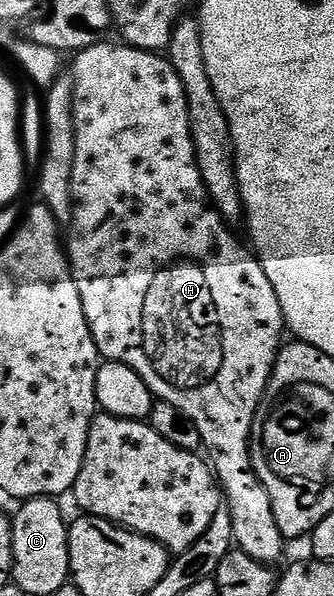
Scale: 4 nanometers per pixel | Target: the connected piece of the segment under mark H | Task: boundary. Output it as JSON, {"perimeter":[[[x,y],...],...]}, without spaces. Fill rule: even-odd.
{"perimeter":[[[110,41],[98,43],[89,49],[78,52],[74,56],[74,59],[75,71],[73,70],[73,78],[75,80],[75,88],[73,89],[73,125],[75,126],[75,156],[73,157],[73,181],[71,182],[73,209],[71,210],[71,222],[69,224],[69,230],[71,232],[68,235],[66,232],[65,235],[65,250],[71,265],[71,276],[77,285],[77,293],[81,293],[81,305],[85,309],[85,321],[89,321],[89,329],[93,333],[93,341],[97,345],[99,354],[104,360],[112,363],[120,363],[121,365],[129,365],[129,369],[133,369],[133,373],[137,373],[137,377],[141,377],[141,381],[145,381],[145,385],[149,385],[151,394],[155,396],[156,400],[168,403],[169,405],[177,405],[177,409],[181,409],[181,413],[185,413],[185,417],[189,417],[189,421],[193,421],[193,425],[197,425],[197,433],[201,433],[203,447],[206,450],[215,451],[212,455],[209,455],[209,463],[213,468],[213,474],[221,488],[221,495],[225,500],[225,510],[233,517],[234,546],[238,550],[244,551],[249,557],[253,557],[253,561],[264,565],[275,565],[275,562],[283,555],[285,540],[281,529],[277,529],[277,521],[273,517],[269,493],[265,493],[261,481],[255,476],[255,471],[251,467],[251,452],[249,448],[251,446],[251,425],[255,422],[255,410],[259,408],[259,403],[263,400],[263,395],[267,391],[267,383],[271,379],[271,370],[275,367],[275,359],[279,356],[279,348],[285,339],[285,324],[283,322],[283,314],[281,313],[281,301],[277,301],[277,293],[273,293],[273,285],[269,281],[269,277],[265,277],[265,269],[261,269],[259,260],[255,258],[252,248],[244,240],[243,244],[231,232],[234,230],[219,216],[217,209],[211,203],[210,197],[207,196],[207,190],[201,181],[201,173],[197,169],[197,161],[195,160],[193,137],[189,129],[189,109],[185,101],[185,89],[181,85],[181,77],[177,77],[177,69],[173,69],[171,60],[162,54],[153,51],[140,51],[137,47],[124,45],[119,41],[116,41],[116,43],[110,43]]]}

